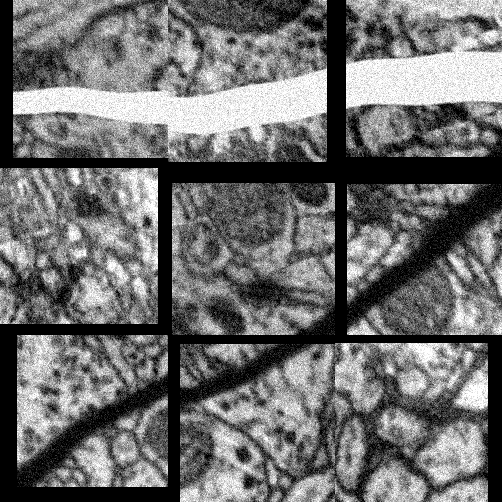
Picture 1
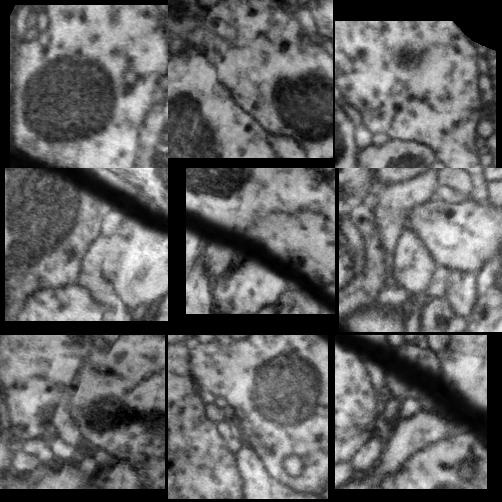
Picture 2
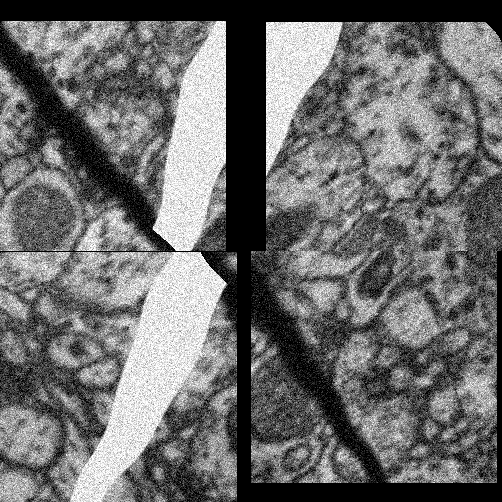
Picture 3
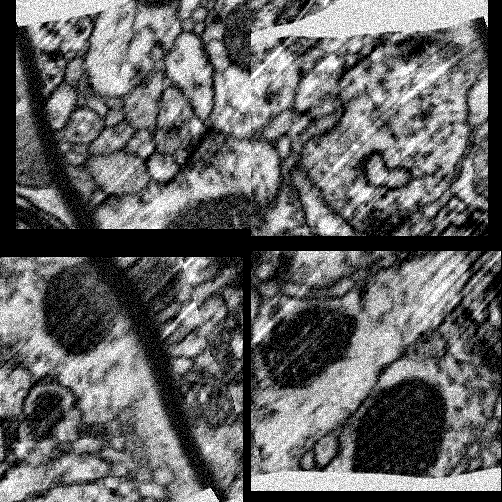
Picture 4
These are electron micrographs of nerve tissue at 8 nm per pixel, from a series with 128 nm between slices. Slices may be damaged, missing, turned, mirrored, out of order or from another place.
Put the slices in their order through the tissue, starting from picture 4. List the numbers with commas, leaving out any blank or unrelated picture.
4, 2, 3, 1

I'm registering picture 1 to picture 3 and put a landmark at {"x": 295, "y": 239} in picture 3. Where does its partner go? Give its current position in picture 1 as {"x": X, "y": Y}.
{"x": 208, "y": 276}

